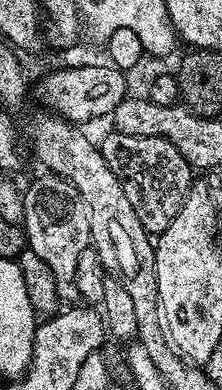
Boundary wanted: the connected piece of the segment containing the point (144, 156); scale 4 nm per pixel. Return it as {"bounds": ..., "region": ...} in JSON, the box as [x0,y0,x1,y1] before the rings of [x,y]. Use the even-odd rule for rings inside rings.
{"bounds":[100,130,192,231],"region":[[[111,130],[110,135],[100,139],[102,156],[108,161],[108,169],[116,173],[120,189],[128,197],[140,225],[146,231],[159,227],[162,231],[172,225],[176,213],[180,213],[182,202],[190,191],[192,168],[188,161],[167,139],[160,137],[128,137],[128,133]]]}

